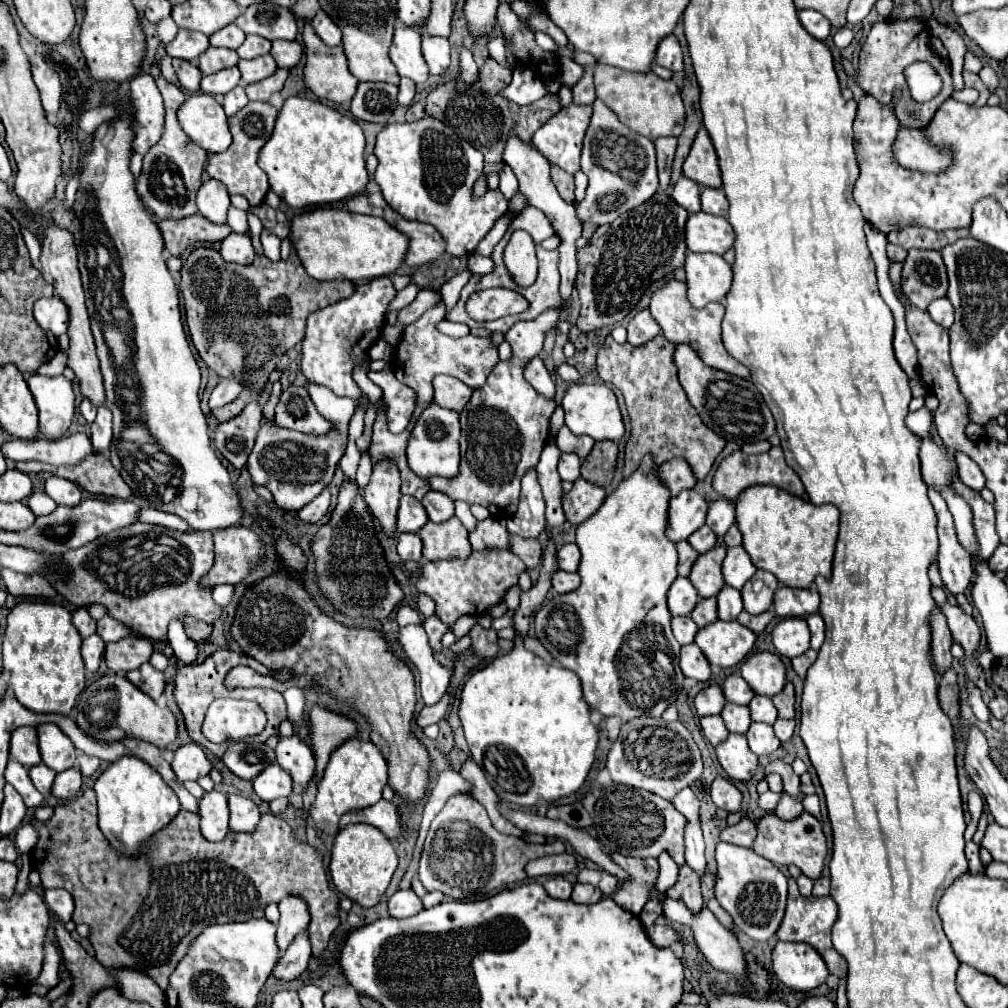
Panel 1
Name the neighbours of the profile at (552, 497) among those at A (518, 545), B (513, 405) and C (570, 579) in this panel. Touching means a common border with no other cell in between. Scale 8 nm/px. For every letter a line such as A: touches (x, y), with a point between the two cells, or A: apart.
A: apart
B: touches (541, 452)
C: apart

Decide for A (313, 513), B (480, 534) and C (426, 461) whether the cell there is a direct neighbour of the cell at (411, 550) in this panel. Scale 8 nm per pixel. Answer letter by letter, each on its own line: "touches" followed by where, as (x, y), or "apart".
A: apart
B: apart
C: apart

